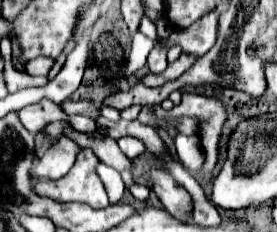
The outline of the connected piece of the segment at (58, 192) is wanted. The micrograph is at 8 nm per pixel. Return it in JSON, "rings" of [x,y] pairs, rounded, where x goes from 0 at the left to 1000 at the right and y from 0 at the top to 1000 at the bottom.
{"rings":[[[289,647],[260,733],[217,776],[130,793],[130,828],[209,871],[296,871],[332,897],[383,897],[383,819],[347,750],[354,681],[332,647]]]}

